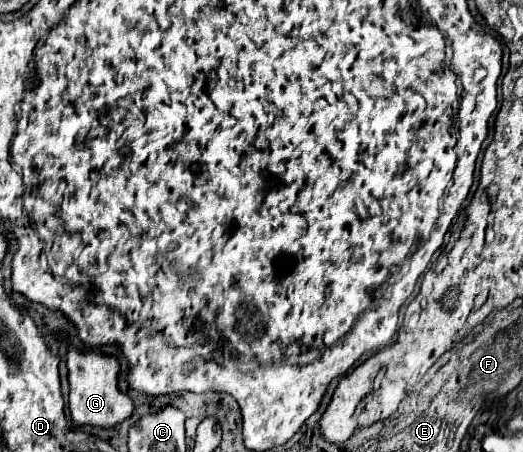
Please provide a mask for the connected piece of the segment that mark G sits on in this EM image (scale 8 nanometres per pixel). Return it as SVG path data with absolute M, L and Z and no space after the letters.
M69 348L67 354L67 368L69 368L69 408L71 418L77 426L115 426L133 414L133 402L117 388L117 374L119 362L115 356L103 354L81 354L75 348Z

